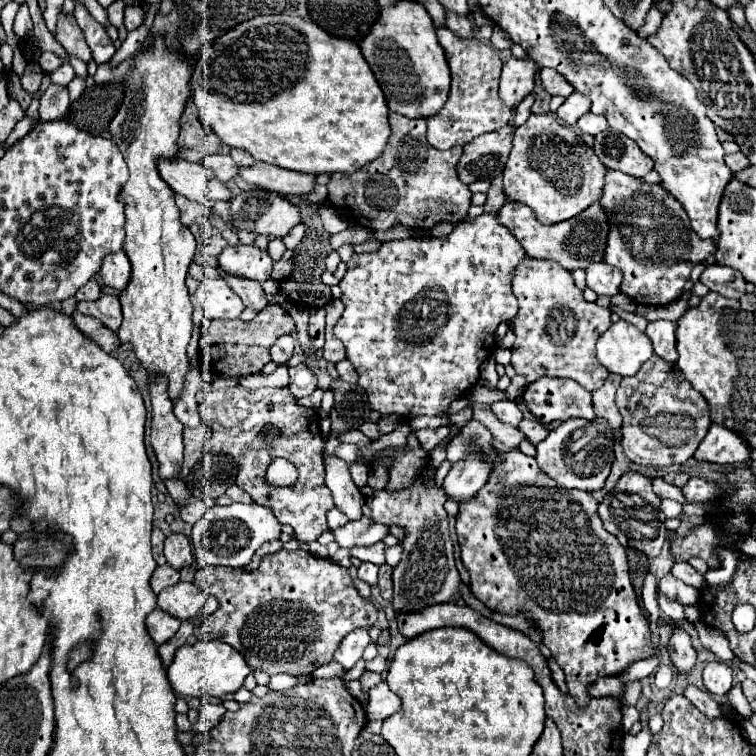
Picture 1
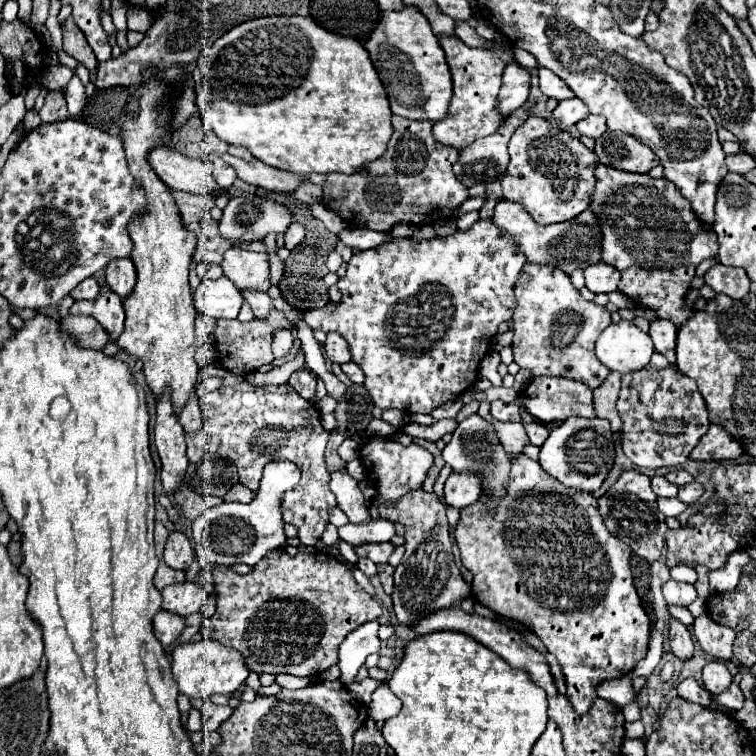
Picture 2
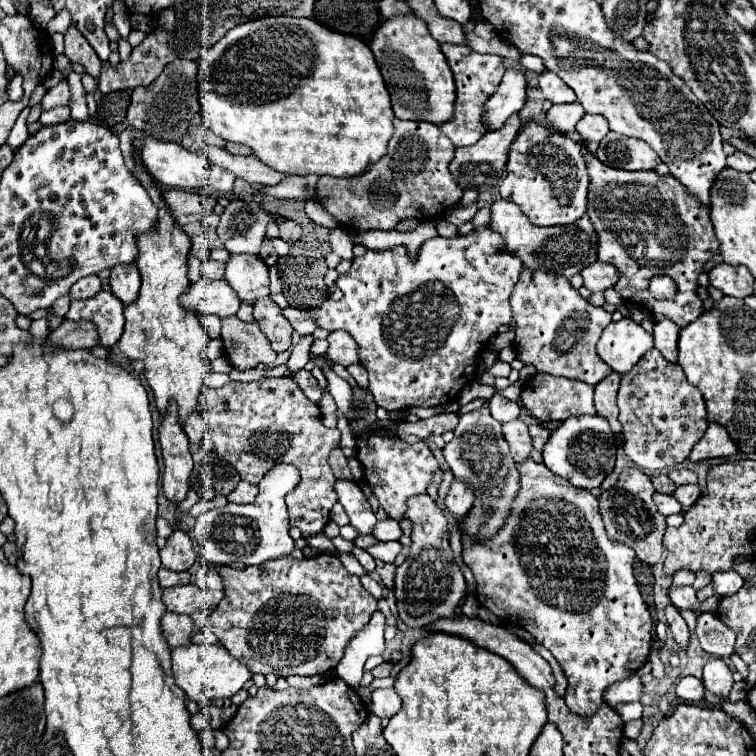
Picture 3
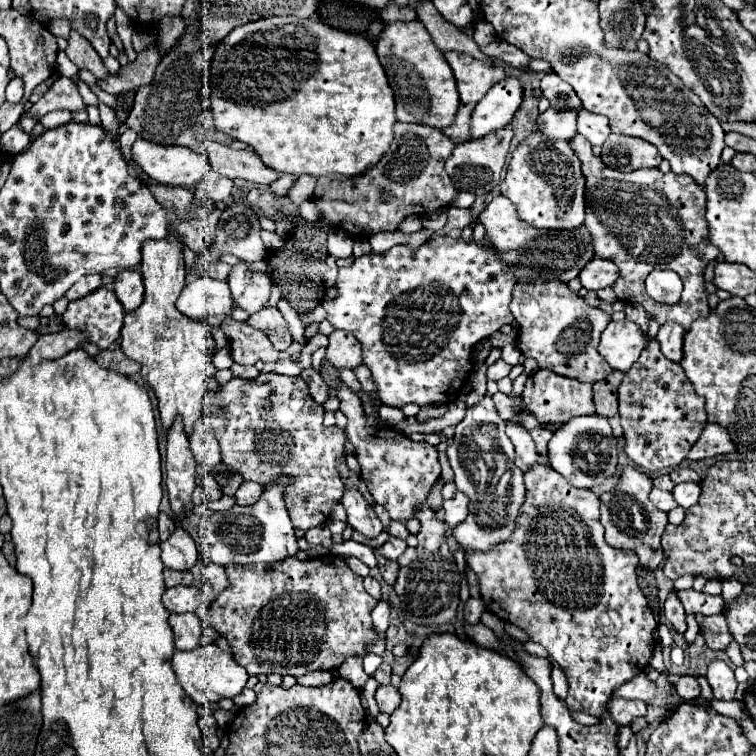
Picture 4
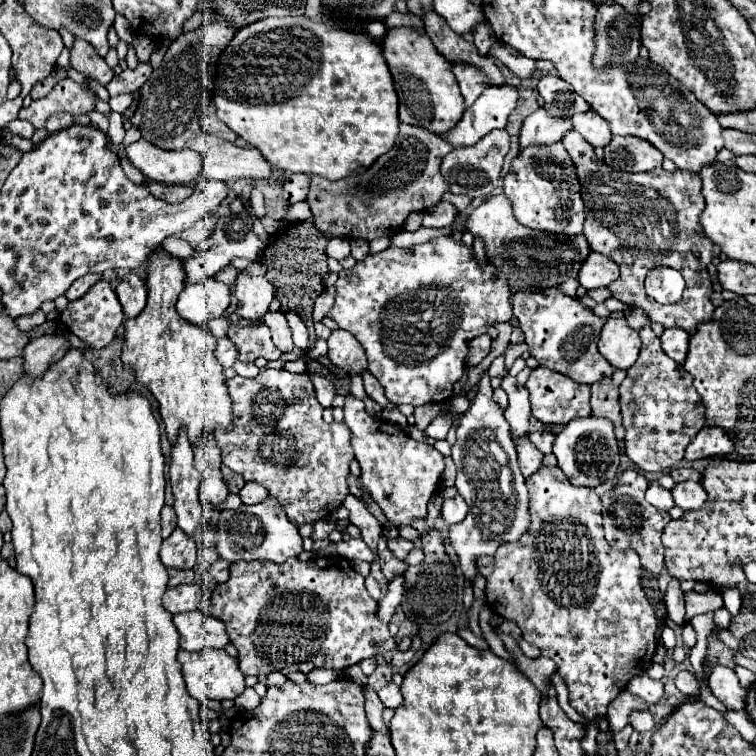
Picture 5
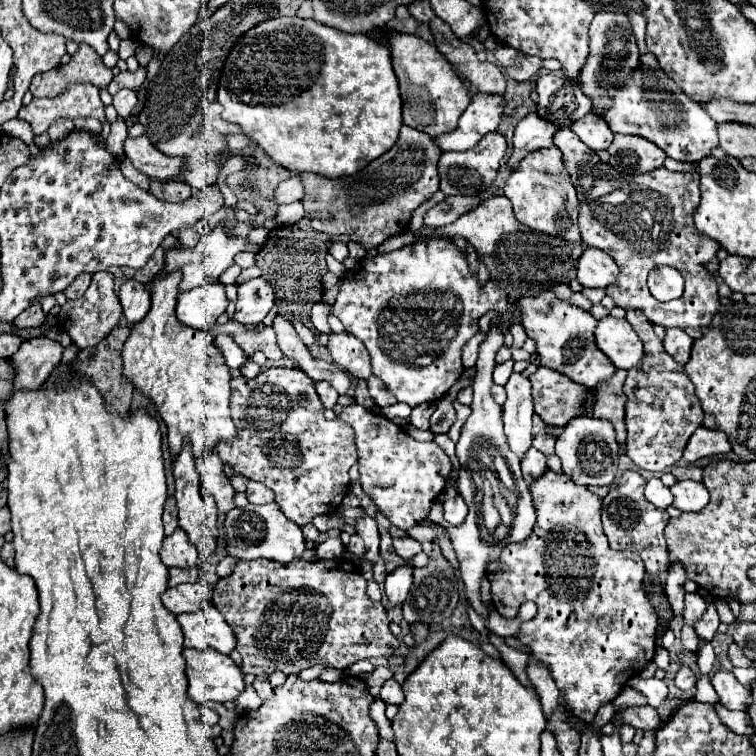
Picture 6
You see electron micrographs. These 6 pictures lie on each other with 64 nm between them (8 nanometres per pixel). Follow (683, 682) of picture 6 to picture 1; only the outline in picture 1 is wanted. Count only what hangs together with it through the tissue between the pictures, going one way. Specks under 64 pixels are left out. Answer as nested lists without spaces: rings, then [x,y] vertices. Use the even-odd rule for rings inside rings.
[[[688,684],[688,686],[684,688],[684,696],[686,696],[702,714],[706,714],[708,718],[722,716],[722,710],[720,710],[718,702],[716,702],[708,692],[698,690],[694,684]]]

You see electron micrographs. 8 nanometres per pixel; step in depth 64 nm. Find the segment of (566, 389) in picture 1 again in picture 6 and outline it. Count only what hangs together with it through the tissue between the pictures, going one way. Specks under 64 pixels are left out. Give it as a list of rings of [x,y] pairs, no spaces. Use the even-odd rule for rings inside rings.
[[[540,366],[532,376],[534,412],[542,416],[546,424],[566,426],[568,420],[582,414],[586,400],[586,386],[572,382],[564,374]]]

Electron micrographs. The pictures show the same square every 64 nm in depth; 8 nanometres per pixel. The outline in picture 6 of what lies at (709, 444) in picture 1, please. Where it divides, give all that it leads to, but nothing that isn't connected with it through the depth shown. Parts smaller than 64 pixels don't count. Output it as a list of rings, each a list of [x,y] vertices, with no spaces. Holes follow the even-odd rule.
[[[698,426],[698,430],[690,436],[690,440],[686,444],[682,460],[692,464],[698,458],[726,454],[726,452],[730,452],[730,442],[728,442],[726,434],[722,434],[720,430],[706,430],[704,426]]]

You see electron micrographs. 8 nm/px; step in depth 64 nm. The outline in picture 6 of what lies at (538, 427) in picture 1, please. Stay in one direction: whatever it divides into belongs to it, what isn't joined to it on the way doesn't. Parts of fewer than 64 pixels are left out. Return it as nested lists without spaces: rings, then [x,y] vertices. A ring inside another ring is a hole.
[[[538,434],[538,436],[534,436],[532,446],[534,446],[536,450],[544,452],[546,456],[552,456],[552,454],[554,454],[554,442],[556,442],[556,438],[554,438],[552,434]]]

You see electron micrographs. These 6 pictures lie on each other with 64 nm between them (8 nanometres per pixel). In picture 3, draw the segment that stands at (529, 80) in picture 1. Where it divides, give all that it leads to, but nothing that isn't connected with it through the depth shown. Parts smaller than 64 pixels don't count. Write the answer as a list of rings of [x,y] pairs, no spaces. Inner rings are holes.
[[[506,70],[498,90],[486,100],[482,112],[482,126],[486,130],[498,130],[512,114],[516,114],[526,102],[526,80],[518,70]]]

